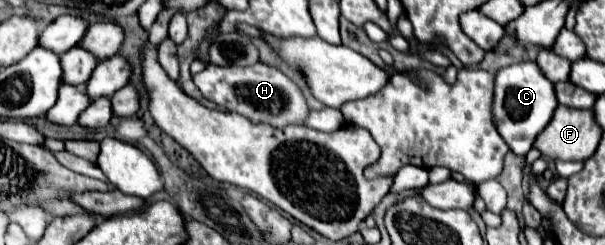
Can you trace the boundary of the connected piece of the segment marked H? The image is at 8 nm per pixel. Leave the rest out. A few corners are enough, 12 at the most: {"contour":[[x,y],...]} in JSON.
{"contour":[[263,62],[207,64],[207,100],[255,124],[301,126],[301,88]]}

